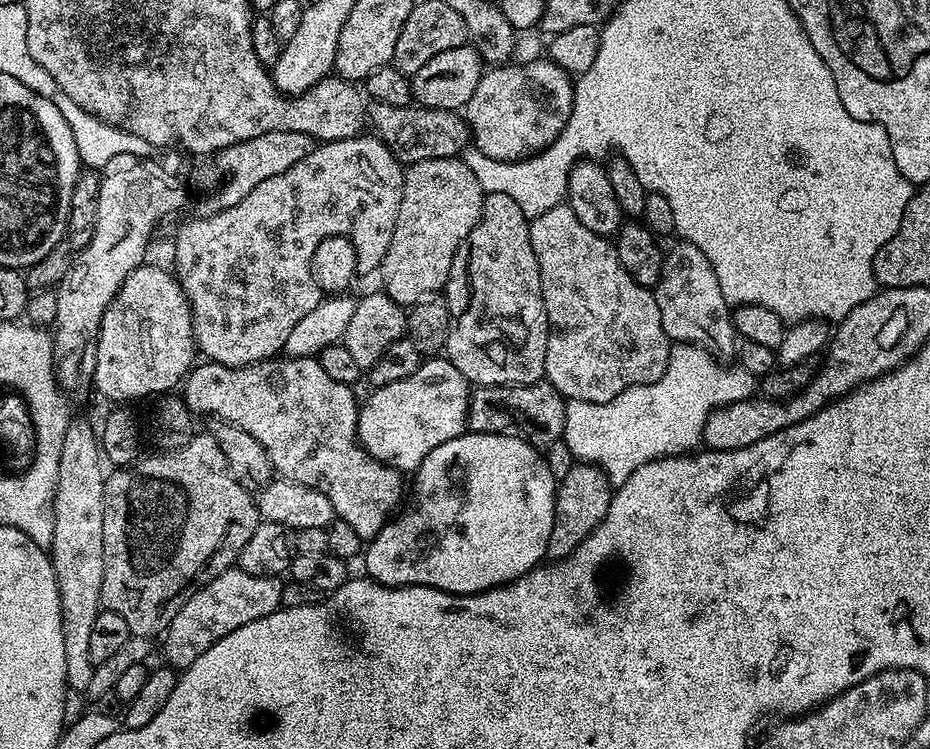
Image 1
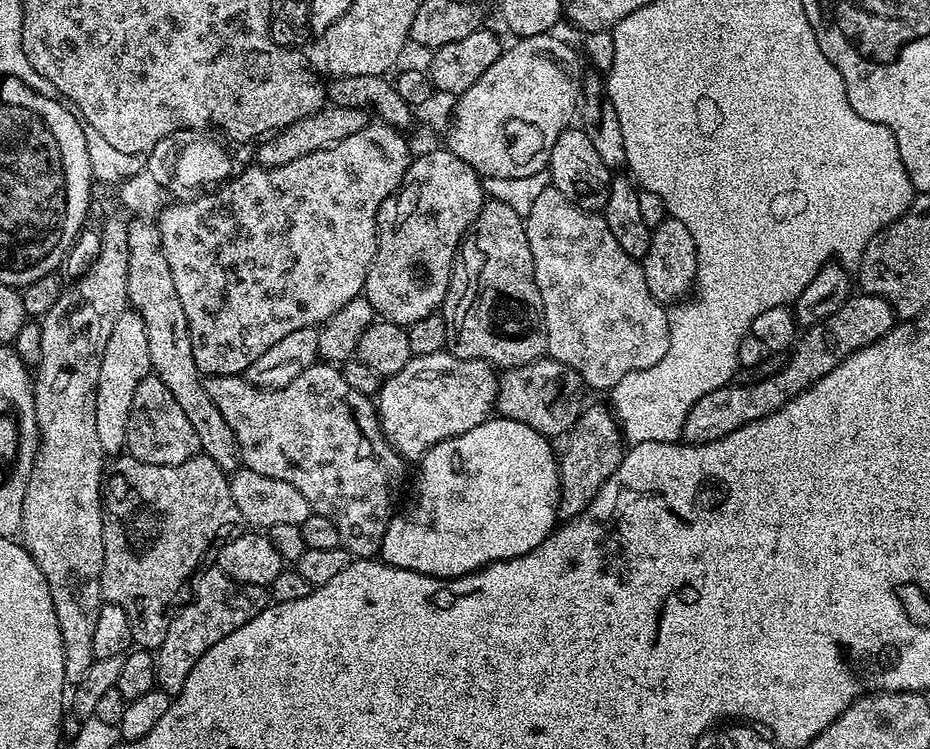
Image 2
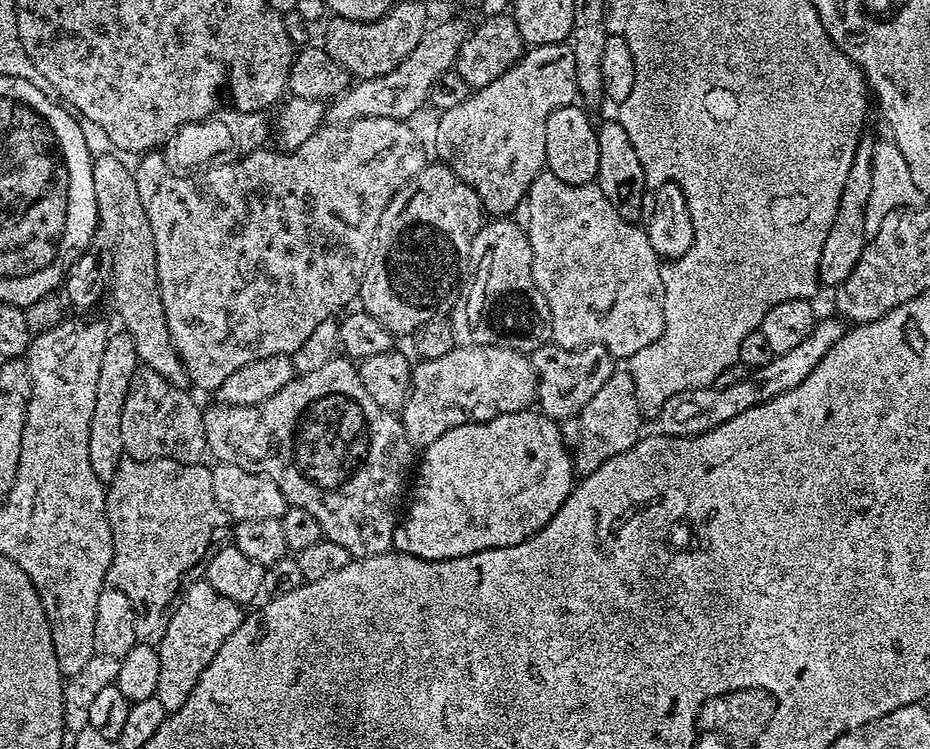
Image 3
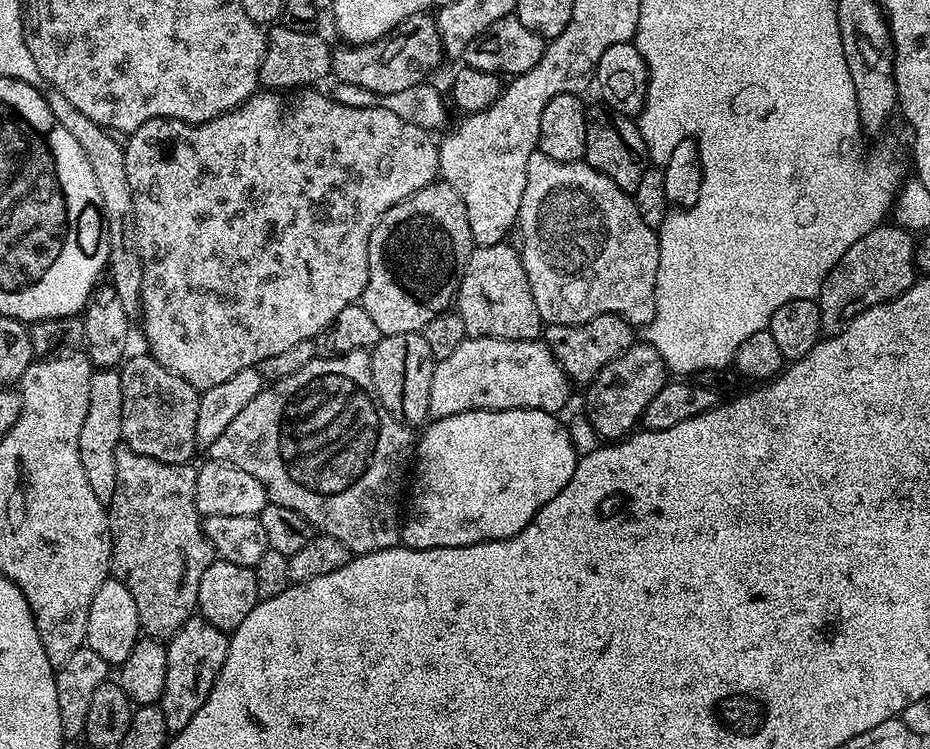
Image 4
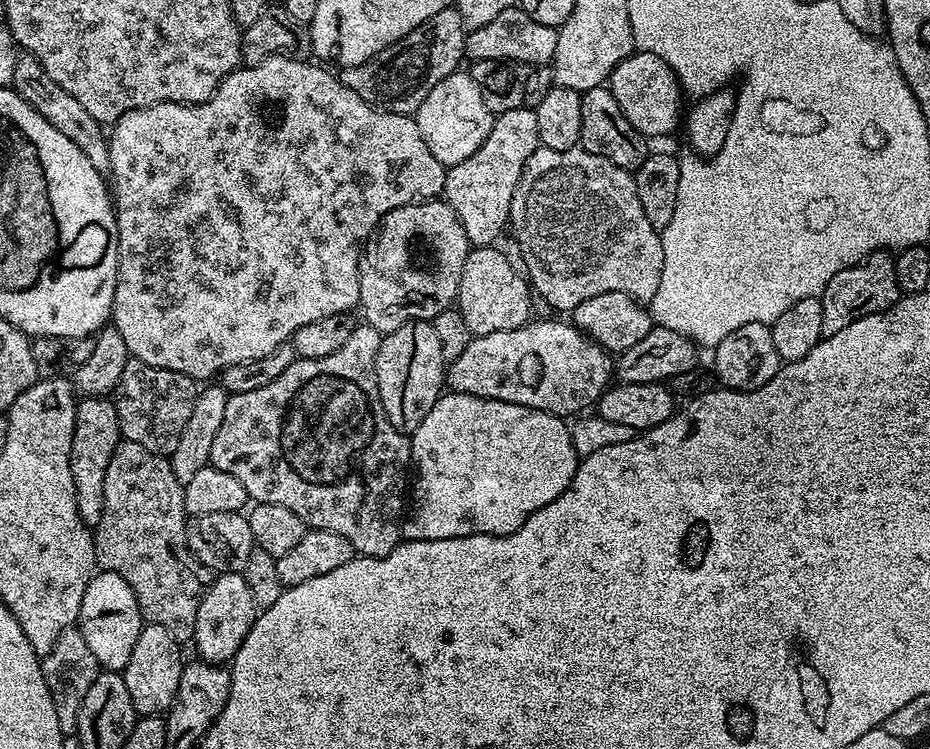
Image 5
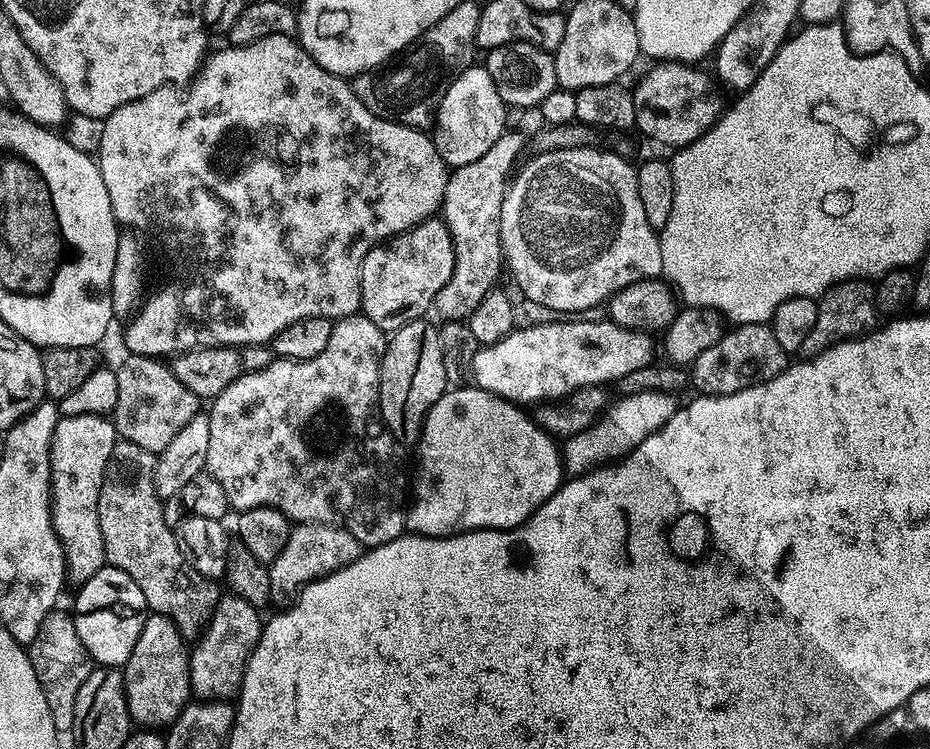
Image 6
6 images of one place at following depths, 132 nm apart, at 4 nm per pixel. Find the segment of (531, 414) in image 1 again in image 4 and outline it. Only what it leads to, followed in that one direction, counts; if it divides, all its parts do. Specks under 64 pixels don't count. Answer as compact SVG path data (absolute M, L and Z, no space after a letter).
M602 314L590 322L582 324L549 324L542 332L543 343L554 354L557 362L575 383L591 383L593 377L600 372L602 366L606 366L618 354L628 349L635 343L635 327L620 315Z

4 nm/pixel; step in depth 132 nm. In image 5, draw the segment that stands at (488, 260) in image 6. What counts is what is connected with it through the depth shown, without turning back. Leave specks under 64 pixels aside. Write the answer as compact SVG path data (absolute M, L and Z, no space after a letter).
M519 108L499 113L489 137L464 162L449 167L444 174L443 199L465 226L509 223L514 190L520 184L528 159L541 147L536 113Z

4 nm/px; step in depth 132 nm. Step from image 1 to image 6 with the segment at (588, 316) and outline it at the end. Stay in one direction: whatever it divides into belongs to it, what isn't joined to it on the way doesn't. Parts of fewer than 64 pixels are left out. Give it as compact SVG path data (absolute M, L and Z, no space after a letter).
M579 146L568 149L554 149L552 152L536 154L532 161L521 167L515 173L514 179L509 183L508 193L502 202L502 214L500 215L500 245L504 247L503 263L512 271L520 292L532 304L540 308L549 308L552 314L584 314L587 308L596 308L609 301L616 292L622 290L631 283L643 280L657 279L662 273L662 250L658 232L650 226L646 218L645 207L642 206L641 195L638 194L637 169L627 164L620 156L612 152L603 152L600 148L591 146Z

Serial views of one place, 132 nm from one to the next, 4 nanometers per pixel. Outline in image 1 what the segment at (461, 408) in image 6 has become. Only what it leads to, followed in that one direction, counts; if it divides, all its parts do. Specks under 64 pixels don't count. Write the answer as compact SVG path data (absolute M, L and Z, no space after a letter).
M466 430L458 438L450 438L450 442L442 442L442 446L434 446L434 450L430 450L430 454L426 454L420 467L416 469L414 479L416 479L416 493L412 496L413 504L404 513L401 511L395 518L389 519L388 523L384 525L384 529L374 539L367 541L362 553L364 568L368 571L365 572L367 579L377 580L380 584L385 584L391 588L417 584L418 586L437 588L450 594L469 596L475 592L485 592L491 588L508 584L512 580L517 580L522 574L529 572L531 568L537 567L548 556L548 543L554 522L558 481L552 476L541 449L535 444L527 442L519 435L508 432L478 433Z

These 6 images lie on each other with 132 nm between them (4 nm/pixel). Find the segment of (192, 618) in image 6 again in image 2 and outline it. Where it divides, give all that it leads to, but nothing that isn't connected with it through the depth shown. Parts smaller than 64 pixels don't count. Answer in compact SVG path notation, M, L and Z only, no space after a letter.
M127 454L117 455L113 460L116 461L114 461L113 464L111 461L110 471L106 476L106 483L102 488L102 507L104 510L104 565L102 566L102 574L100 575L100 594L107 603L117 604L118 606L122 606L122 610L126 610L126 618L130 618L130 634L132 635L133 645L140 650L155 650L162 646L162 642L166 638L166 630L168 629L170 616L169 613L166 614L164 612L164 607L175 598L176 591L178 591L184 583L185 587L185 585L189 583L193 573L201 567L200 559L207 554L208 547L210 547L212 543L215 545L221 538L243 529L246 522L242 518L242 514L230 494L230 486L228 485L229 477L206 455L197 454L190 457L186 462L175 464L174 466L154 466L146 462L138 462L133 456Z

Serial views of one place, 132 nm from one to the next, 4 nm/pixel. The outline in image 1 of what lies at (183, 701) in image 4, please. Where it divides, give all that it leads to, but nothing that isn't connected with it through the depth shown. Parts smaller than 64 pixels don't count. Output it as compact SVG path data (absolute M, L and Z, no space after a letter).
M239 566L220 572L209 584L204 584L167 621L164 640L164 656L169 665L177 670L188 668L194 658L206 654L218 638L234 634L238 626L258 622L266 614L280 607L285 581L279 576L255 576L246 574Z

